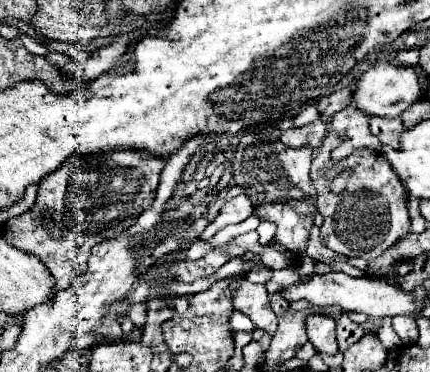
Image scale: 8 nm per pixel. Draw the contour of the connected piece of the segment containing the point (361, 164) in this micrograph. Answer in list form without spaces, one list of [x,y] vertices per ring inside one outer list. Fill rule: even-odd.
[[[357,149],[349,159],[341,161],[337,167],[329,169],[325,177],[315,179],[315,191],[319,195],[317,199],[317,211],[323,215],[321,225],[321,241],[335,253],[341,253],[345,257],[363,257],[367,261],[377,259],[393,241],[399,241],[409,233],[409,213],[407,213],[407,191],[401,185],[397,173],[391,169],[389,161],[379,153],[371,149]],[[343,169],[351,169],[351,177],[347,181],[347,187],[341,193],[333,193],[327,189],[327,179],[337,177]]]

